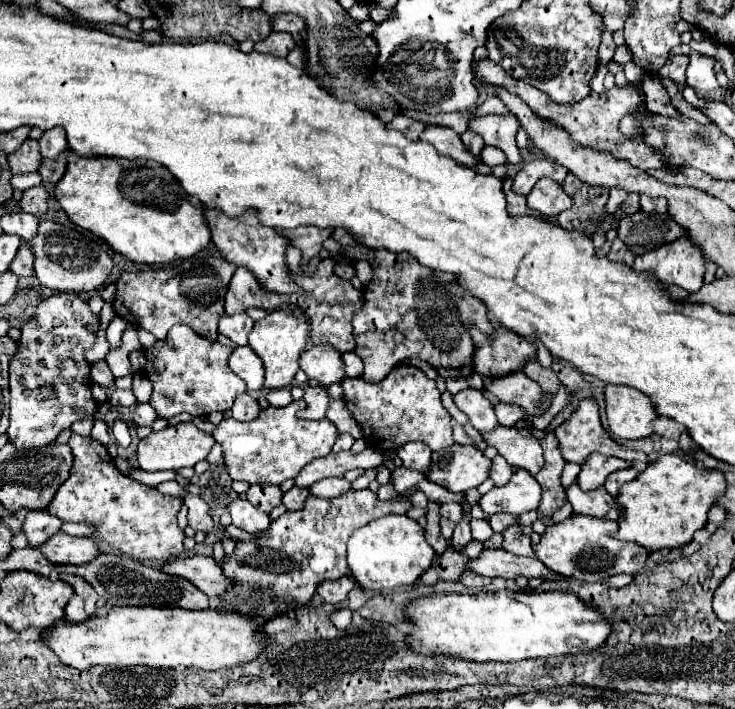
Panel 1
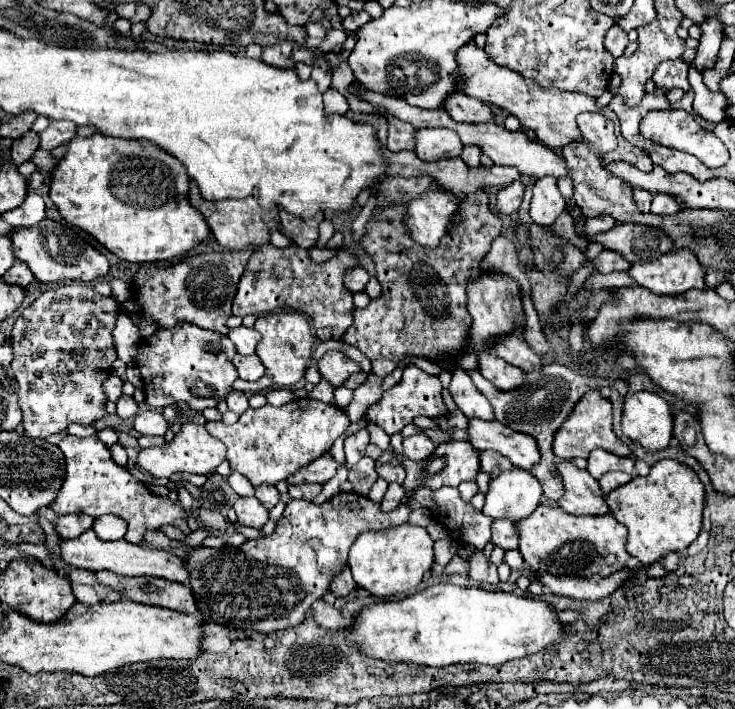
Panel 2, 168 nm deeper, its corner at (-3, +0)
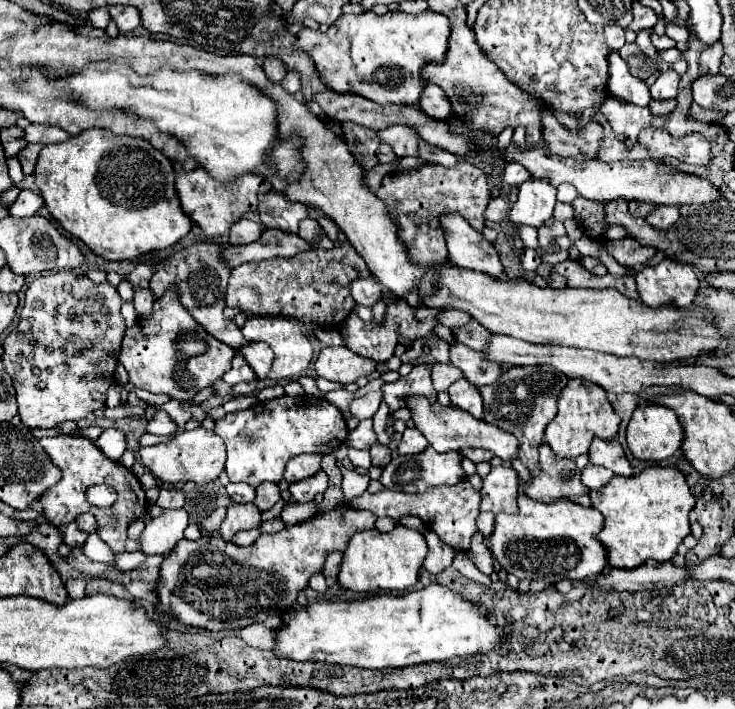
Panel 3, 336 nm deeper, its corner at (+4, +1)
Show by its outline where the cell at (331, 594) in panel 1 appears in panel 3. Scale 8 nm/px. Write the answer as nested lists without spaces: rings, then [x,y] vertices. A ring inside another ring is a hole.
[[[334,551],[326,557],[326,565],[324,565],[324,577],[326,577],[326,583],[332,587],[338,583],[338,571],[340,571],[340,561],[342,561],[342,553]]]

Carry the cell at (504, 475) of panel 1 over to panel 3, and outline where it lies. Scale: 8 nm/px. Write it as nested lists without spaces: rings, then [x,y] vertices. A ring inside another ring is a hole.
[[[466,449],[466,451],[462,451],[464,453],[464,457],[468,457],[472,463],[480,463],[480,461],[490,461],[494,455],[490,453],[490,451],[486,451],[486,449]]]

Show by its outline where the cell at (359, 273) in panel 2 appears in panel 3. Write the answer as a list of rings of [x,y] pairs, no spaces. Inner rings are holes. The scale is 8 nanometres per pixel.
[[[358,277],[350,281],[350,295],[358,305],[372,307],[382,297],[382,285],[372,277]]]

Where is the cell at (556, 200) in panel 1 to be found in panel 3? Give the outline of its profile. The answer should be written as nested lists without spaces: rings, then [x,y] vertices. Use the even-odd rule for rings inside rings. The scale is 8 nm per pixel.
[[[528,179],[518,187],[518,201],[510,209],[510,221],[542,227],[554,211],[556,187],[548,179]]]

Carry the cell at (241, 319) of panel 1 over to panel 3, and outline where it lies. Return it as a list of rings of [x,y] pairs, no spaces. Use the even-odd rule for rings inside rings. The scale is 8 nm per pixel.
[[[246,341],[242,347],[236,349],[246,363],[256,371],[258,379],[266,379],[272,363],[272,351],[264,341]]]

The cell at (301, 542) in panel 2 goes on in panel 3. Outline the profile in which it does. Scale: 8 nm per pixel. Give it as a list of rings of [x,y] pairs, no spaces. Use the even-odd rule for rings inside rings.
[[[342,503],[330,511],[320,511],[314,517],[302,523],[286,523],[278,533],[260,535],[252,545],[238,547],[222,537],[202,537],[200,541],[182,539],[170,555],[164,557],[160,567],[158,583],[158,607],[162,611],[172,611],[182,623],[192,627],[202,627],[212,633],[234,633],[242,627],[268,623],[268,619],[280,619],[286,609],[296,605],[300,591],[308,587],[308,581],[314,573],[320,573],[326,561],[326,555],[332,551],[344,551],[348,539],[362,529],[372,529],[376,517],[370,511],[360,511]]]

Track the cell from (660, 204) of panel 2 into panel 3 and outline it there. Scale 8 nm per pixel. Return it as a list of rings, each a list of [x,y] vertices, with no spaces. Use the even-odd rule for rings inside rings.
[[[656,205],[654,211],[646,215],[646,221],[658,229],[668,229],[672,223],[676,223],[676,219],[678,219],[678,207],[664,207],[664,205]]]

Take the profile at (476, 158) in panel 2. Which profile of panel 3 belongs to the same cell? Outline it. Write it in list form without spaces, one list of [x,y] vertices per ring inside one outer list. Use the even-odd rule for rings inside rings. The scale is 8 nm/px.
[[[420,141],[420,157],[426,159],[428,163],[436,163],[436,165],[444,165],[444,167],[454,167],[458,163],[456,155],[442,151],[440,147],[434,147],[434,145],[424,143],[424,141]]]

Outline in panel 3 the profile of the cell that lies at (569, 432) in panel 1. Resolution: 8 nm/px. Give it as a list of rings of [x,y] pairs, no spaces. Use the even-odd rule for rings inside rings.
[[[568,381],[568,385],[562,389],[562,395],[558,397],[558,415],[546,427],[544,441],[558,457],[576,459],[578,455],[588,453],[588,447],[594,437],[612,441],[618,435],[618,427],[620,427],[620,417],[614,413],[610,401],[606,399],[606,391],[602,391],[602,387],[594,387],[592,383]]]

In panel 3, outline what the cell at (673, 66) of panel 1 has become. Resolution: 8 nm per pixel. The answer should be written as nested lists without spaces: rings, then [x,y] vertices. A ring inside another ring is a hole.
[[[674,69],[660,71],[656,79],[650,83],[652,99],[674,99],[678,93],[678,81],[680,81],[680,75]]]

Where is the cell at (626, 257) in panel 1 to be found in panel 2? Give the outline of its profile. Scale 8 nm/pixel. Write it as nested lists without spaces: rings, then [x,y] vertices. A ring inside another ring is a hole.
[[[603,250],[603,252],[593,260],[593,264],[595,264],[595,270],[601,272],[601,274],[609,274],[609,272],[615,272],[615,270],[625,272],[625,270],[629,270],[629,266],[631,266],[621,254],[611,252],[611,250]]]

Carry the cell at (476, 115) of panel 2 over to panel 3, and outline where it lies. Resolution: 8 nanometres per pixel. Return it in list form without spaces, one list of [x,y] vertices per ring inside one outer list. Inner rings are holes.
[[[428,83],[426,87],[424,87],[424,93],[422,93],[422,97],[420,97],[420,109],[426,113],[426,115],[430,115],[430,117],[434,117],[434,119],[450,119],[452,115],[454,115],[454,111],[452,111],[452,103],[450,103],[450,99],[446,97],[446,93],[442,93],[442,89],[438,87],[438,85],[434,85],[434,83]]]

